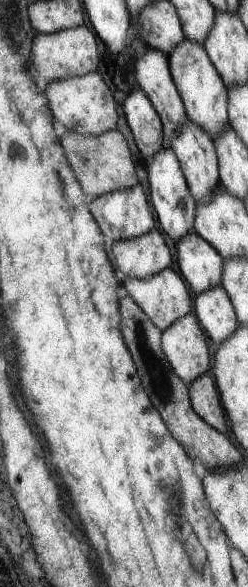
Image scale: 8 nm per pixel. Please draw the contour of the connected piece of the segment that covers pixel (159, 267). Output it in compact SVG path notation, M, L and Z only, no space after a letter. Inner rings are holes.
M156 228L137 238L114 241L110 253L124 275L140 279L164 270L172 259L166 241Z

